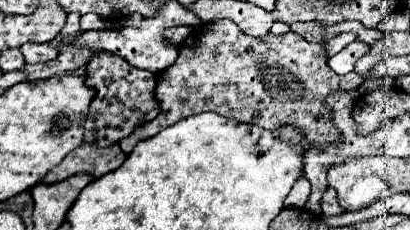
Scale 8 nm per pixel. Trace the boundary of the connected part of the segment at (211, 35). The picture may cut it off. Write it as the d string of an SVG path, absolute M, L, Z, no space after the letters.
M229 19L195 27L179 47L177 61L157 75L155 97L159 97L159 117L139 125L119 145L125 153L131 153L139 141L157 135L179 119L203 111L215 111L223 117L271 131L291 125L307 137L309 145L333 145L341 141L341 133L333 127L325 99L335 91L359 89L363 77L359 73L337 75L327 65L327 59L321 43L309 43L293 31L285 35L267 33L263 37L249 37Z

